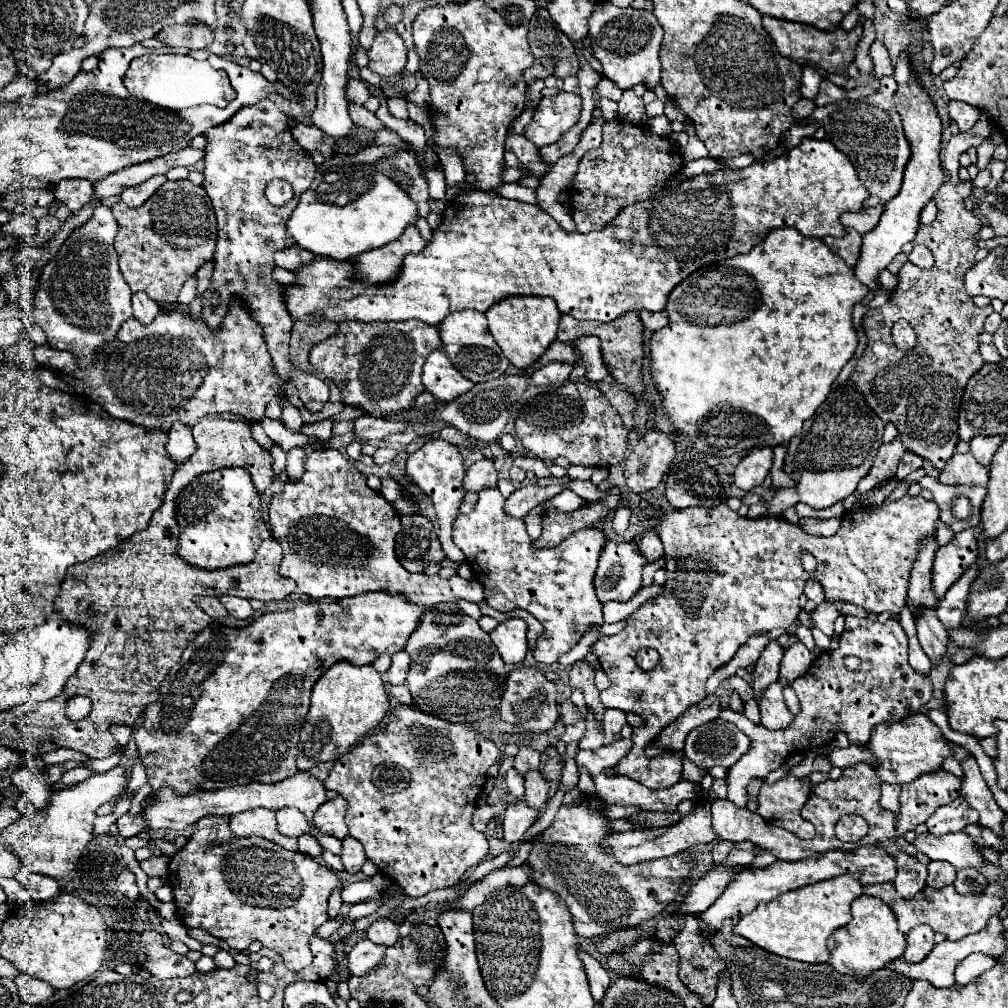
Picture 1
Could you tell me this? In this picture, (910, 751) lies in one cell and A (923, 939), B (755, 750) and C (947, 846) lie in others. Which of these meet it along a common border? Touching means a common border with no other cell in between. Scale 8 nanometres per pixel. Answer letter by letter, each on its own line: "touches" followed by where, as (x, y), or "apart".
A: apart
B: touches (891, 723)
C: apart

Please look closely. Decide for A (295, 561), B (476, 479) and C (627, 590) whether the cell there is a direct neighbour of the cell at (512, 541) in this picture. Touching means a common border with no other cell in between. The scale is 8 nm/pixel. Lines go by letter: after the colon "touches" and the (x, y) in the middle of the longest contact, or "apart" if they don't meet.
A: touches (482, 585)
B: touches (486, 488)
C: touches (594, 576)

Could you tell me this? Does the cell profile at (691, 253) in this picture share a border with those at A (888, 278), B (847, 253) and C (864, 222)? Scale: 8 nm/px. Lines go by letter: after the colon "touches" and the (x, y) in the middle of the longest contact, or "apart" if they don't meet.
A: apart
B: touches (835, 236)
C: touches (846, 212)

